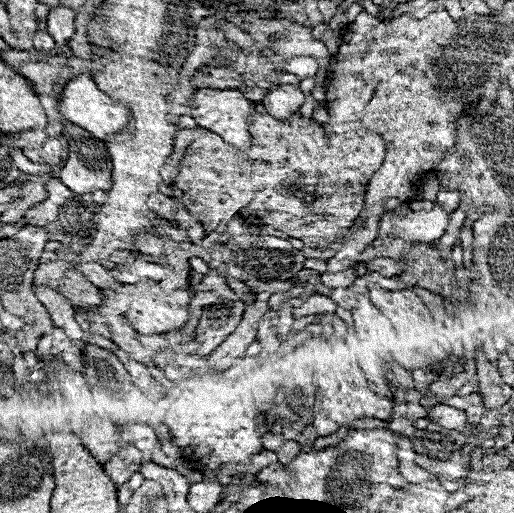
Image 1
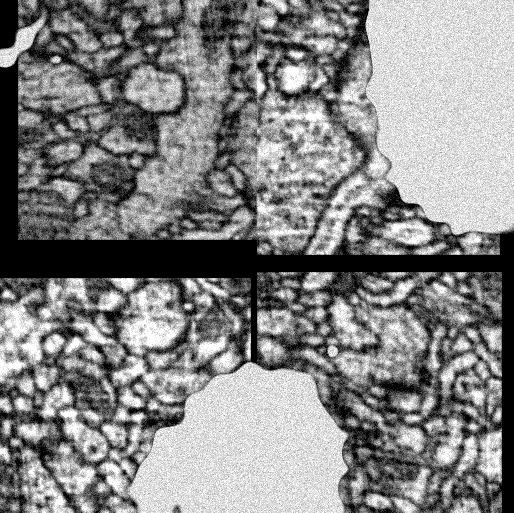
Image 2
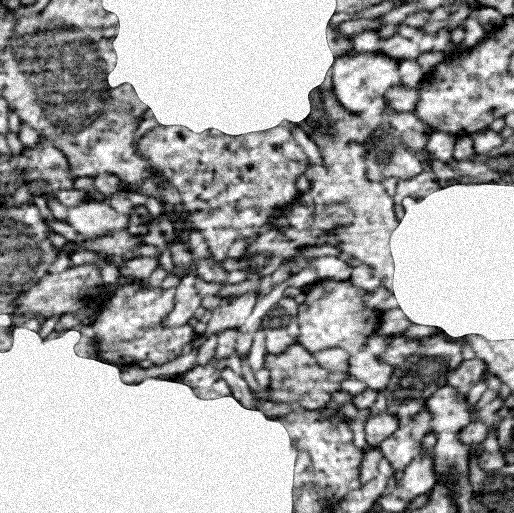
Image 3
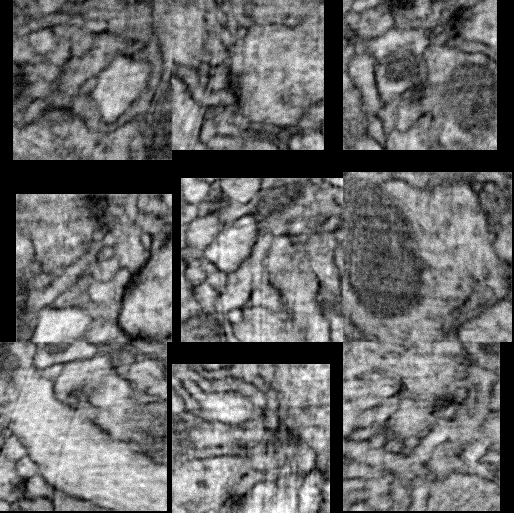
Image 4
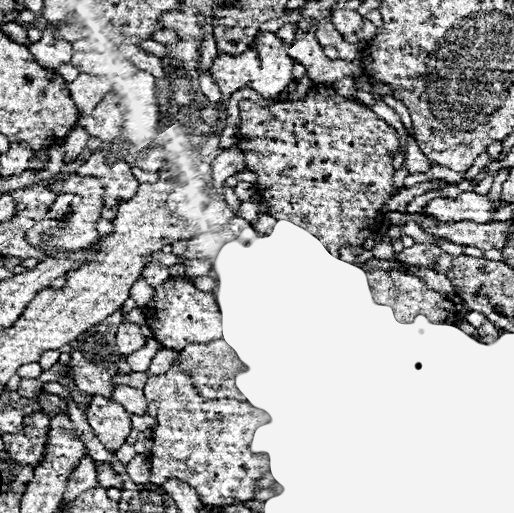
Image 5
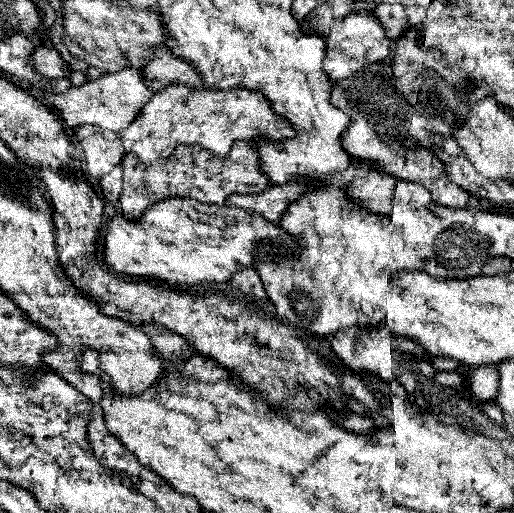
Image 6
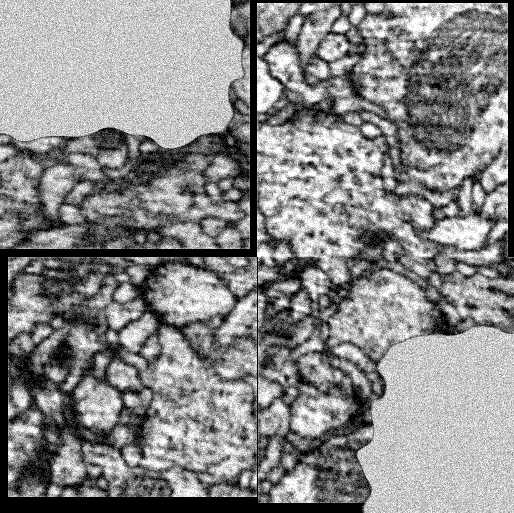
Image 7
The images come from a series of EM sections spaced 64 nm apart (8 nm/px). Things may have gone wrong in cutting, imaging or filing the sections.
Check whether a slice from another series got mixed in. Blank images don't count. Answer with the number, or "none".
6

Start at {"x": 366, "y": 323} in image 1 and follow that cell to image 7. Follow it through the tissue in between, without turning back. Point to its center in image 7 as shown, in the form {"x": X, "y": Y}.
{"x": 338, "y": 269}

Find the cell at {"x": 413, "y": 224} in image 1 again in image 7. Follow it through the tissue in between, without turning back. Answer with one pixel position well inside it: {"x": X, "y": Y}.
{"x": 468, "y": 234}

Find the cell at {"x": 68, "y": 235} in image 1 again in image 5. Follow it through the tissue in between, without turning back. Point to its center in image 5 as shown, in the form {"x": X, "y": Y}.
{"x": 116, "y": 178}

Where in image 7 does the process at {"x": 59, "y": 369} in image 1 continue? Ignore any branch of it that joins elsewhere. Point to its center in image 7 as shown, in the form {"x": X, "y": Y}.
{"x": 98, "y": 405}

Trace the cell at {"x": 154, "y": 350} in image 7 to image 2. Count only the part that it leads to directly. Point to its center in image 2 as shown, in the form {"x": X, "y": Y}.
{"x": 159, "y": 361}

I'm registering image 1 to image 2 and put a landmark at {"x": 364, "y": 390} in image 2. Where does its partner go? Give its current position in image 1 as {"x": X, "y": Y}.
{"x": 408, "y": 373}

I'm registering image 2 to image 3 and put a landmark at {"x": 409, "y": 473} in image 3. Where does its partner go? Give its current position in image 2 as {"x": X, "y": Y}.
{"x": 84, "y": 473}

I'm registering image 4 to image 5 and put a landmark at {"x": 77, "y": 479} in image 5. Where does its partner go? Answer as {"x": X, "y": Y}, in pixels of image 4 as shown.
{"x": 271, "y": 296}

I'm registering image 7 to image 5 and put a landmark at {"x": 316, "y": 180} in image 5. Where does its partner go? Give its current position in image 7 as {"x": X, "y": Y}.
{"x": 305, "y": 189}

